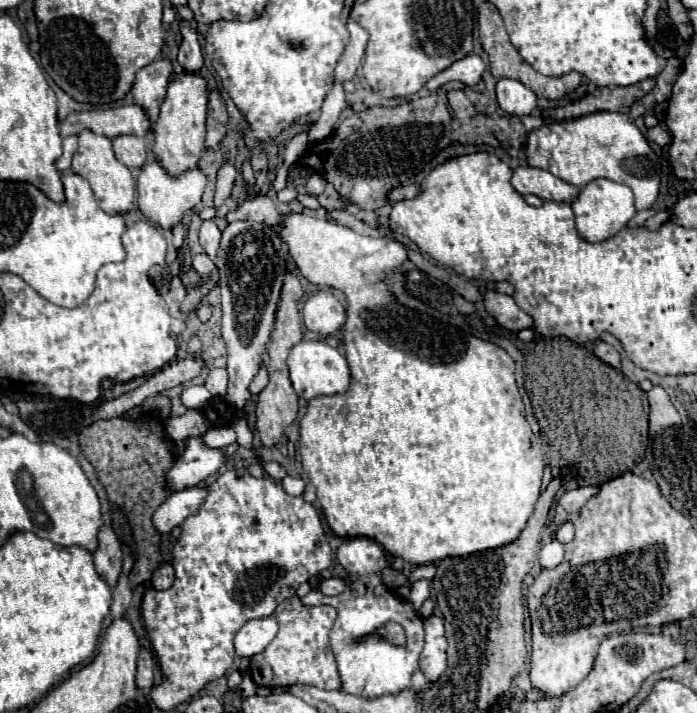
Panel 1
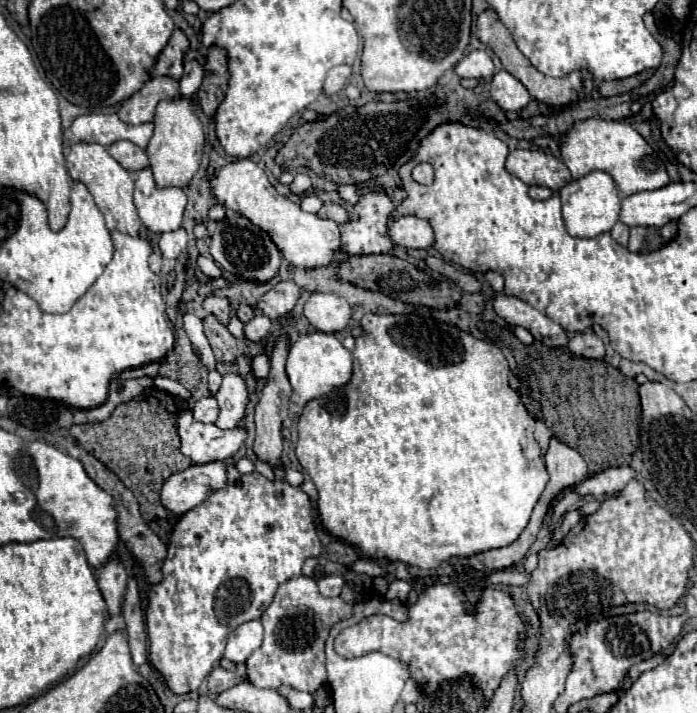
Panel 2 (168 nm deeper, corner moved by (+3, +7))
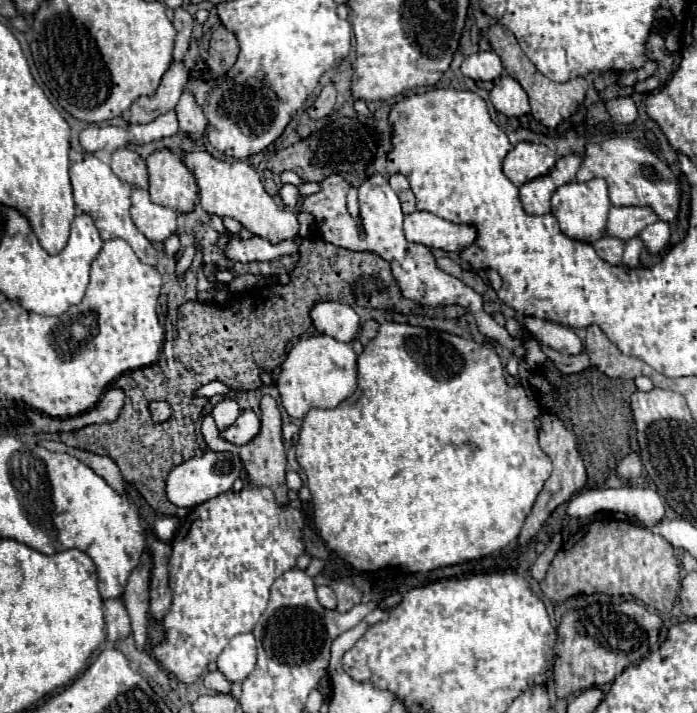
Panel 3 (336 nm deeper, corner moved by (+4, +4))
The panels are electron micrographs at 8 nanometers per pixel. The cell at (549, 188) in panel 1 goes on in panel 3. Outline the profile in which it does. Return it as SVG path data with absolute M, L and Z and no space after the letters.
M519 142L503 160L505 176L515 184L523 186L527 180L545 176L555 166L557 156L543 144Z

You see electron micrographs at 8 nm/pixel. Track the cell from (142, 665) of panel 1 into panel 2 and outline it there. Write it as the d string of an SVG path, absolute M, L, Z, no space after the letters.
M134 577L128 579L128 593L124 599L124 609L122 615L126 619L126 633L128 633L128 643L132 651L132 659L136 665L142 665L148 661L148 635L144 627L144 611L138 595L138 587Z

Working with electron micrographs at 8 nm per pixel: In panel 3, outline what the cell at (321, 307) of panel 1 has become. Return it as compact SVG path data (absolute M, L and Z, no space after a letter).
M317 302L311 308L311 320L317 332L339 342L351 342L359 332L359 316L351 306L341 302Z

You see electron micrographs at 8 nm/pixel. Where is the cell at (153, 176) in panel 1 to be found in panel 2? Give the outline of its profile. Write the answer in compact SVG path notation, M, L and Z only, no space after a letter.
M150 169L136 175L134 189L136 211L148 231L166 233L182 227L182 213L186 207L186 193L178 187L158 189Z

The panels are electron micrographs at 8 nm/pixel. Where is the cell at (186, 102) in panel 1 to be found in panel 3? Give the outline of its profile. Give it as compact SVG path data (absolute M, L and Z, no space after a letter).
M169 148L155 150L147 158L147 170L149 170L149 194L155 204L169 206L177 212L193 210L195 200L197 200L197 180L195 180L195 174L187 168L181 152L173 152Z

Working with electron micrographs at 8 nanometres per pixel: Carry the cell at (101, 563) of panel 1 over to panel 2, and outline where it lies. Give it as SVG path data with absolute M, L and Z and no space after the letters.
M112 557L102 569L96 571L100 593L106 601L108 615L118 615L122 611L122 601L126 593L126 569L120 565L116 557Z

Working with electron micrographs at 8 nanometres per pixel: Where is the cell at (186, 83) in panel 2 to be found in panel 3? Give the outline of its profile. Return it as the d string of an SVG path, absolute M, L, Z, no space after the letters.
M187 88L183 90L179 104L175 106L177 112L177 120L179 120L179 128L183 132L187 132L191 138L199 138L205 134L205 126L207 126L207 118L201 110L201 106L197 104L193 92L189 92Z

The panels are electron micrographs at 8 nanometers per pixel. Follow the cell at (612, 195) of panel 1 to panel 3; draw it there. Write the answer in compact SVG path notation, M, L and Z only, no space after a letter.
M593 178L589 182L569 182L557 188L557 192L551 198L551 212L559 220L561 230L575 240L585 240L585 242L597 242L607 234L607 216L609 216L609 192L607 192L607 182L603 178Z

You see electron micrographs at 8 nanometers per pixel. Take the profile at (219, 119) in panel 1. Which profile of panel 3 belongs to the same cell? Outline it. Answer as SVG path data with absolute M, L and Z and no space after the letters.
M219 26L209 42L209 58L207 58L207 76L209 78L217 78L217 76L225 76L239 54L239 46L237 40L231 32L227 32L223 26Z

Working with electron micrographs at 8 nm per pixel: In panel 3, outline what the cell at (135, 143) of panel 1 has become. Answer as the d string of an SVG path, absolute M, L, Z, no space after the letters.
M119 148L111 156L111 170L117 178L129 182L131 186L147 188L147 166L145 160L127 148Z

